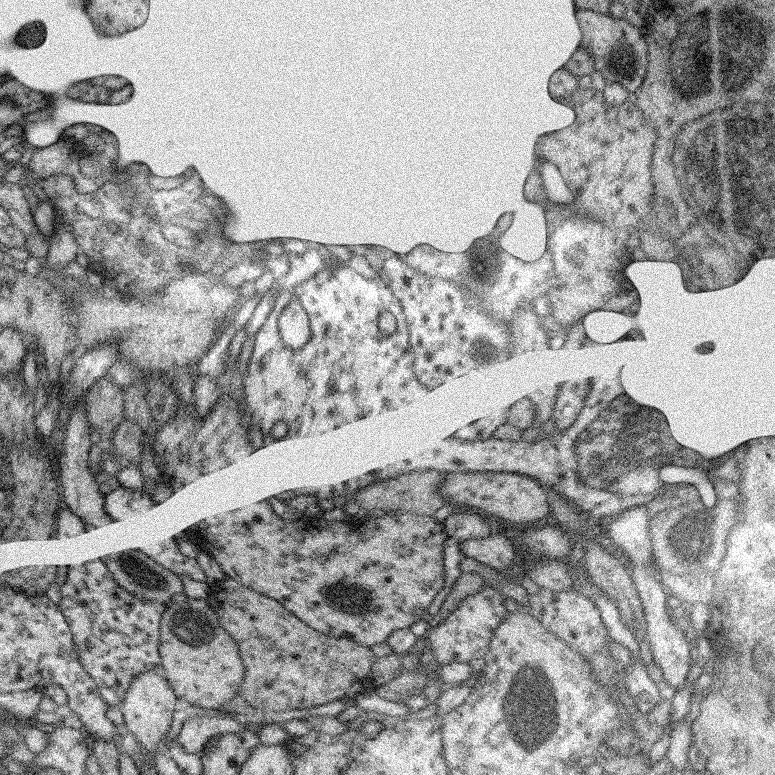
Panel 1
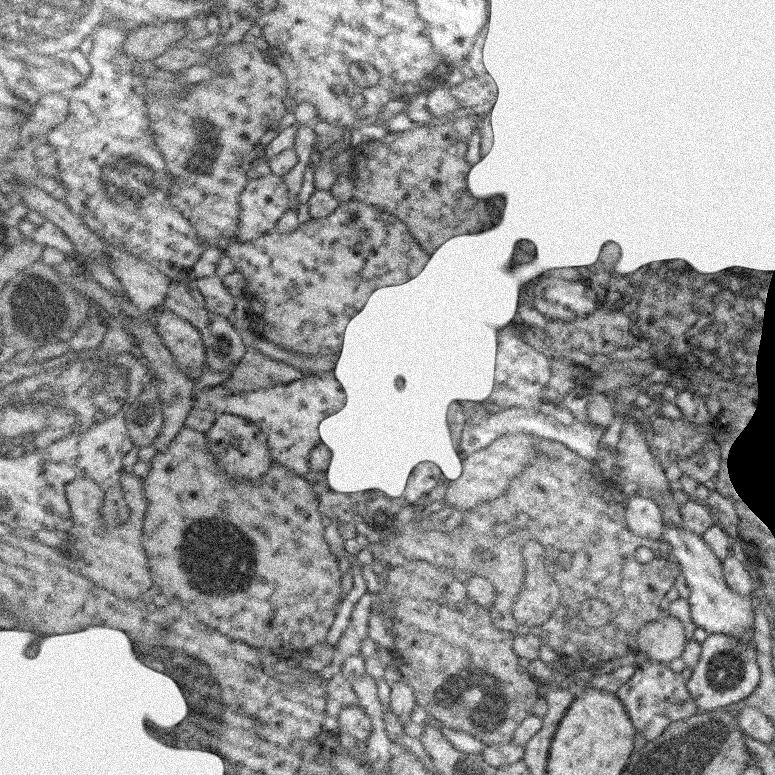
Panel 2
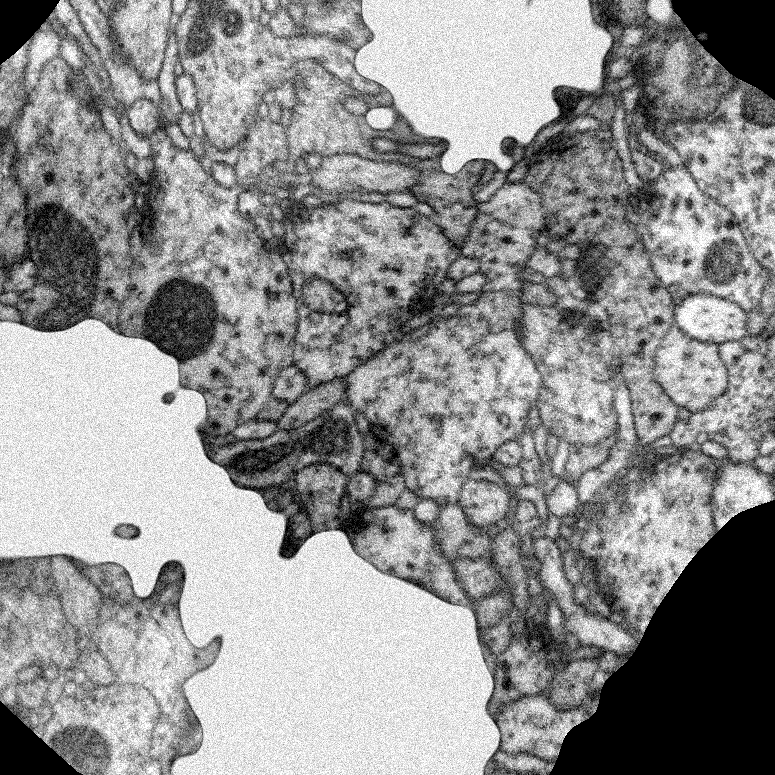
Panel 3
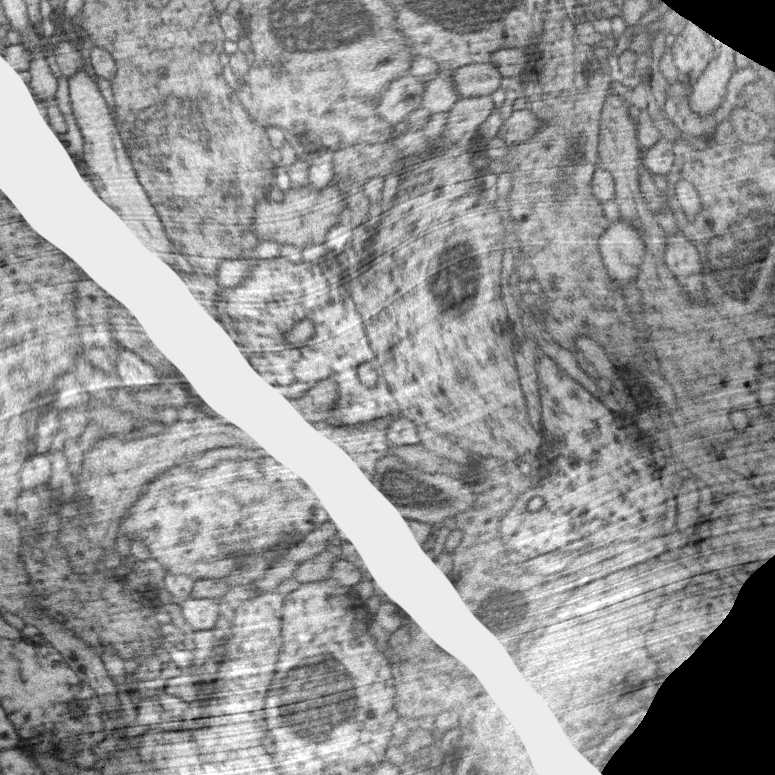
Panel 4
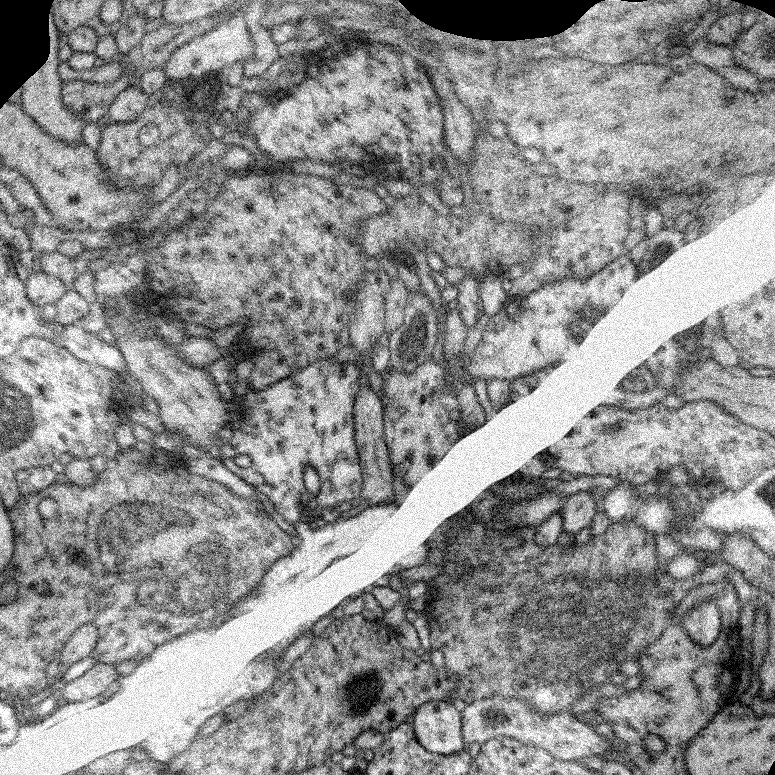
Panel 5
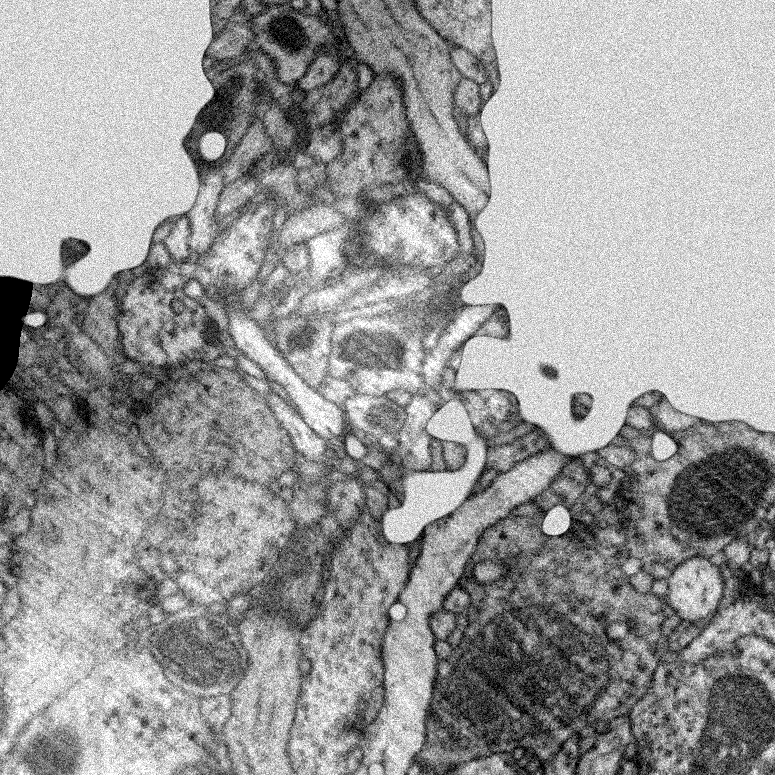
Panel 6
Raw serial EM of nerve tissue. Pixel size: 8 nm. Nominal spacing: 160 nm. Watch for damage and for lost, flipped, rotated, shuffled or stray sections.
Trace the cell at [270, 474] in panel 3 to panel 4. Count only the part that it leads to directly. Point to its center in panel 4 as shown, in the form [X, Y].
[400, 490]

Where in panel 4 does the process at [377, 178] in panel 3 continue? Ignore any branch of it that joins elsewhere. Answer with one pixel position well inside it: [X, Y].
[307, 216]

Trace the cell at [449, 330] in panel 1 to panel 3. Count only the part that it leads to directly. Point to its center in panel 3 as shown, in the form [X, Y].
[290, 384]

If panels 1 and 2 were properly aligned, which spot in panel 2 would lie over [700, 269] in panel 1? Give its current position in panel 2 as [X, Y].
[12, 546]

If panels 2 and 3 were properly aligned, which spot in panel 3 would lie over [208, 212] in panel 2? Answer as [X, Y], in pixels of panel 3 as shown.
[440, 544]

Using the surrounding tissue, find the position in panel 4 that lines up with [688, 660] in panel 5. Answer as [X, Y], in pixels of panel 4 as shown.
[51, 692]

